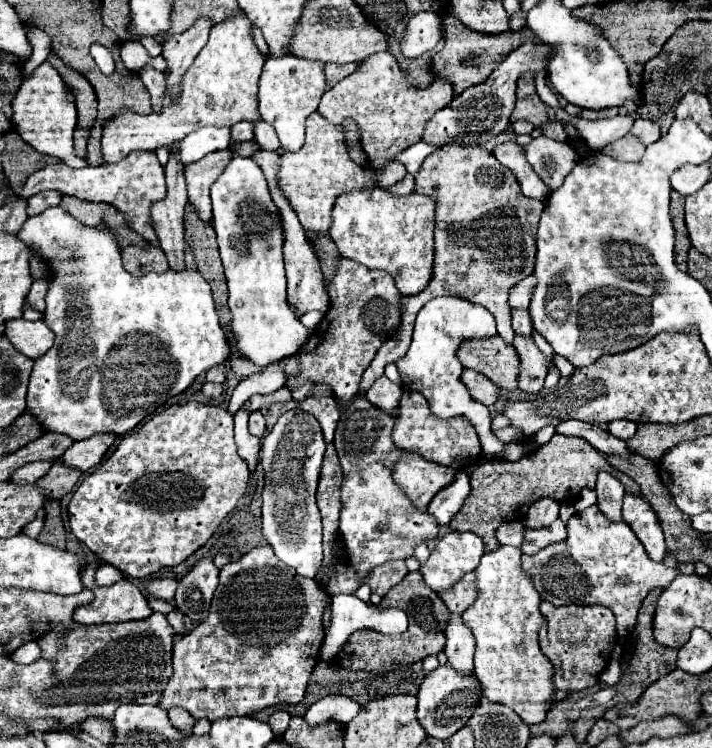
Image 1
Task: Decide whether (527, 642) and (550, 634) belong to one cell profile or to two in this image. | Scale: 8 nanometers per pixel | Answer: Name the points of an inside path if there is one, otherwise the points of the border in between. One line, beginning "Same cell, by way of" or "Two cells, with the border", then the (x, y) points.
Two cells, with the border (542, 601), (540, 602), (540, 612), (544, 623), (539, 631), (538, 638), (541, 651), (553, 664), (555, 670), (553, 683), (556, 690)

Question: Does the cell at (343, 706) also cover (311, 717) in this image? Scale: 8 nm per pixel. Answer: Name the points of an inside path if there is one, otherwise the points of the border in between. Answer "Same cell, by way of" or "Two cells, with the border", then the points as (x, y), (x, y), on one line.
Same cell, by way of (327, 710)

